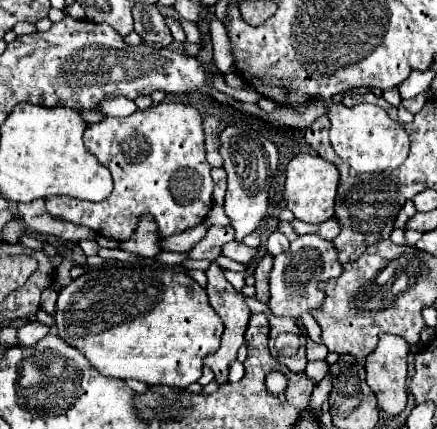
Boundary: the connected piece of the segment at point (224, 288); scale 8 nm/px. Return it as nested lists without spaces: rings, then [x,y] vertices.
[[[212,263],[212,265],[208,267],[206,277],[208,277],[208,285],[206,285],[208,299],[210,299],[210,305],[216,309],[216,313],[218,313],[218,315],[222,317],[222,321],[224,321],[224,335],[222,335],[222,345],[220,345],[220,349],[218,349],[216,353],[208,355],[208,357],[204,359],[204,365],[208,365],[208,367],[214,371],[216,381],[222,385],[222,383],[228,381],[228,365],[236,359],[236,353],[238,353],[240,345],[244,343],[244,331],[246,331],[248,319],[250,319],[250,309],[248,309],[248,305],[246,305],[246,301],[244,301],[244,295],[242,295],[240,291],[236,291],[236,289],[226,281],[222,269],[220,269],[216,263]]]

